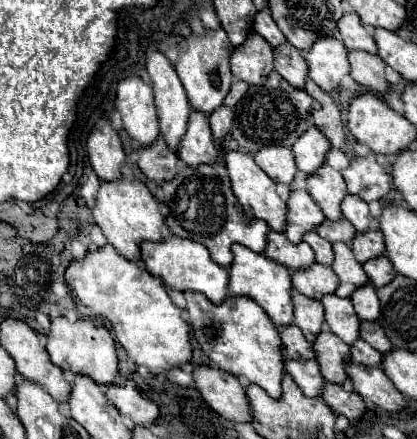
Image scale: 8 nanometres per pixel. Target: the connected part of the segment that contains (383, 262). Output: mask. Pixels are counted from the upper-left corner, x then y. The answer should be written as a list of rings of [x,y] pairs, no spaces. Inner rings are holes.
[[[382,255],[382,257],[376,257],[376,259],[370,259],[370,261],[364,263],[362,267],[364,267],[364,271],[368,273],[370,283],[372,283],[376,289],[382,287],[382,285],[386,285],[386,283],[390,283],[390,281],[396,277],[392,263],[390,263],[384,255]]]

